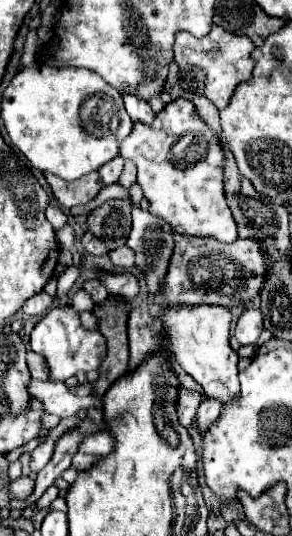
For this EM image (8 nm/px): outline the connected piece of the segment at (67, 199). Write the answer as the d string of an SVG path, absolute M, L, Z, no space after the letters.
M97 171L77 179L77 181L63 181L61 177L53 175L53 173L45 173L45 179L55 195L55 199L61 203L61 207L71 209L73 205L83 205L89 203L91 199L95 199L99 195L99 191L103 189L103 181L99 177Z

